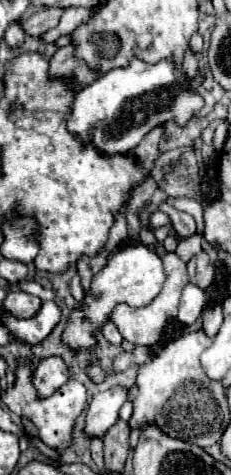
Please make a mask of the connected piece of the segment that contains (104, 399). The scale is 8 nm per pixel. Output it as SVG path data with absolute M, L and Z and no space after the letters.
M121 387L107 389L97 393L85 415L85 433L87 437L103 437L107 429L117 421L121 405L127 401L127 391Z

